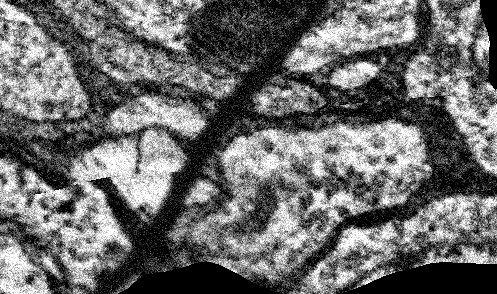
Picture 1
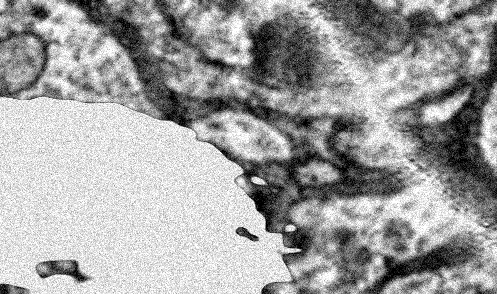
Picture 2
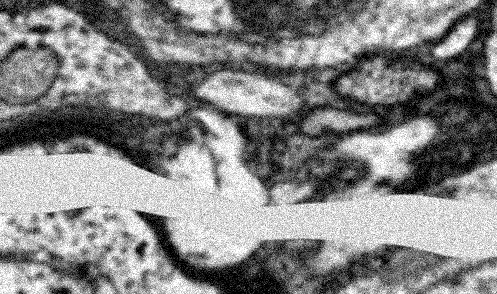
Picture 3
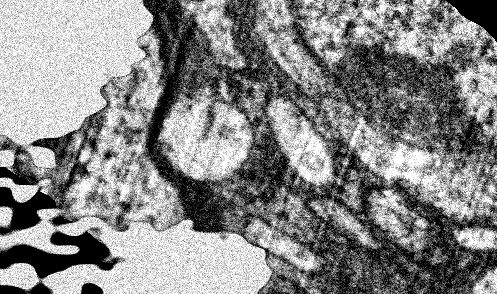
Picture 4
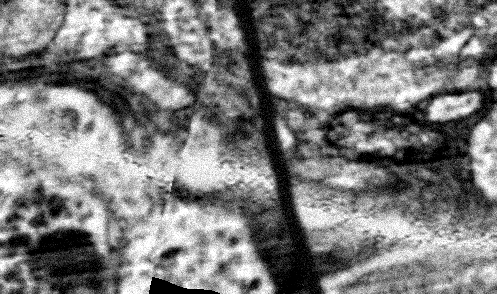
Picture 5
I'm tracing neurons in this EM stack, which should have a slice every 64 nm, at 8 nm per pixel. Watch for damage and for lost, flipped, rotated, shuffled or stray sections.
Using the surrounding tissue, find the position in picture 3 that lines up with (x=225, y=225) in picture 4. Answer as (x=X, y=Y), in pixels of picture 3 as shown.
(x=291, y=267)

